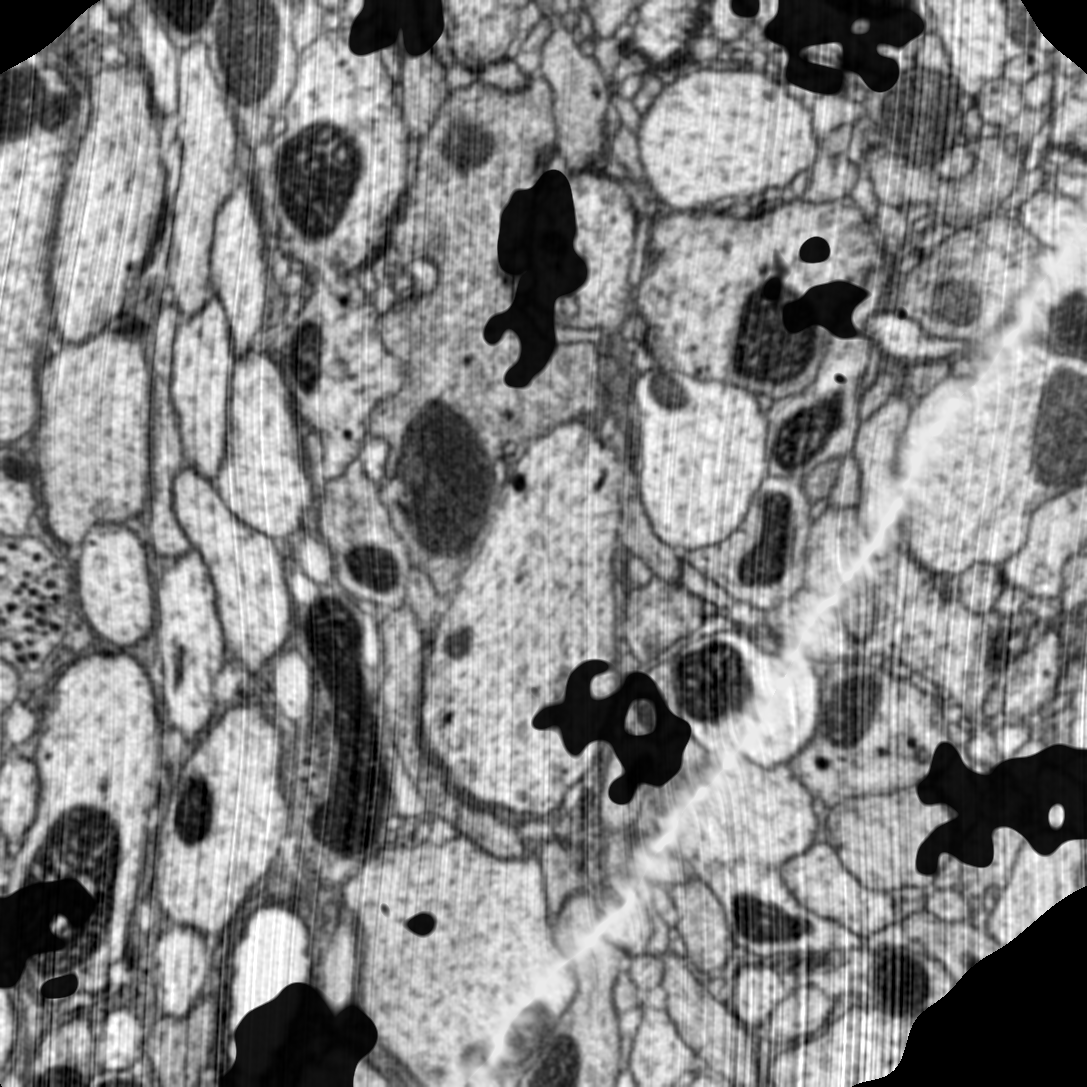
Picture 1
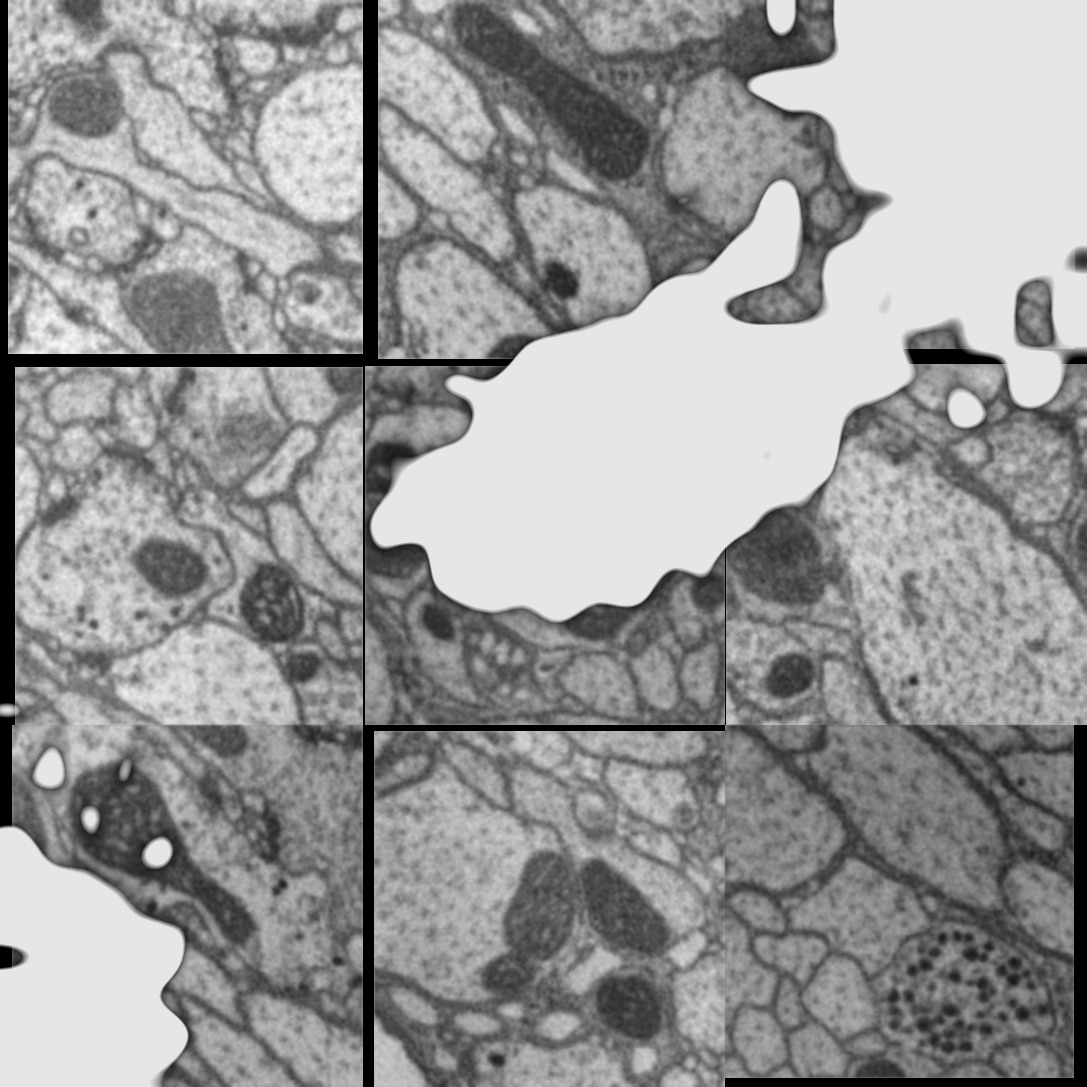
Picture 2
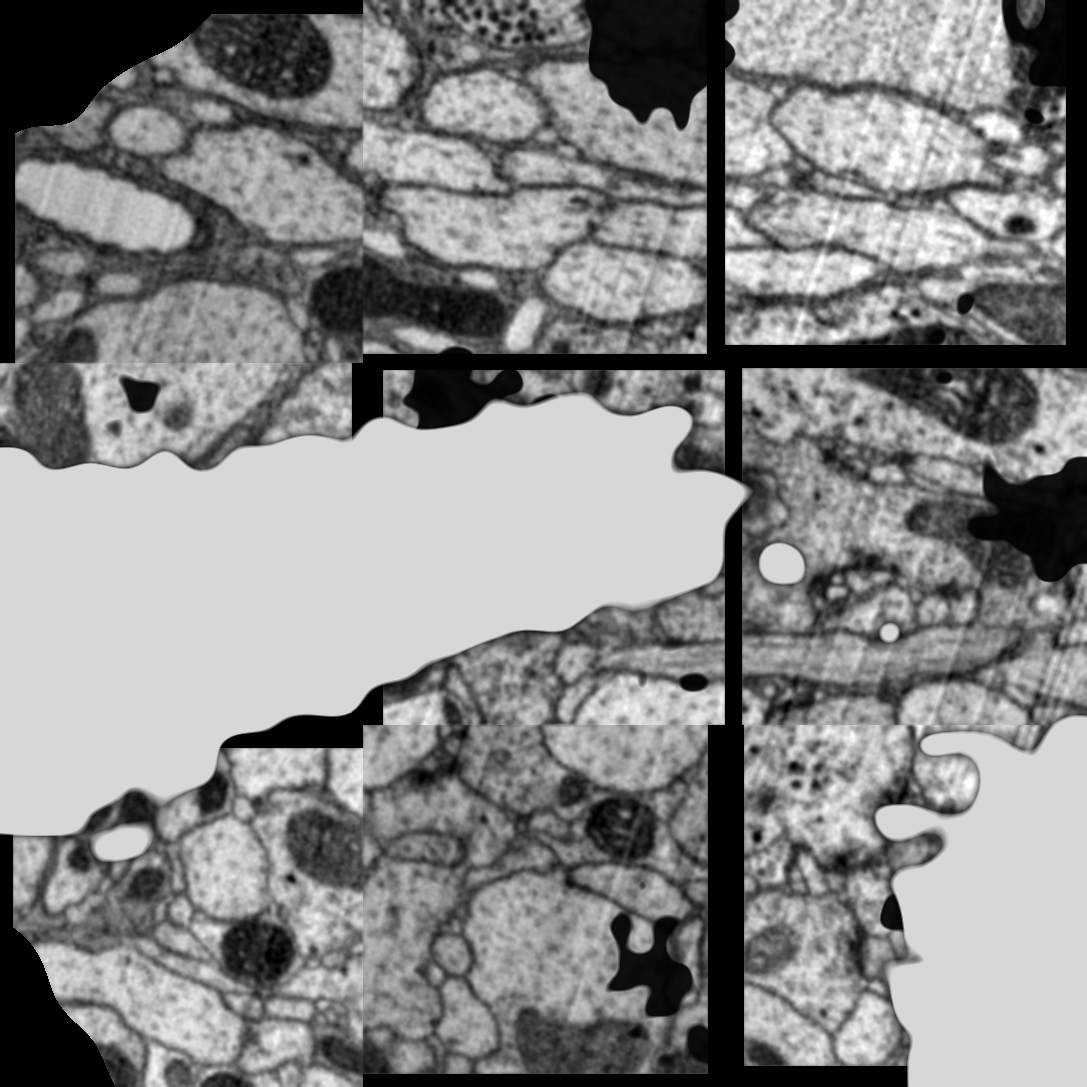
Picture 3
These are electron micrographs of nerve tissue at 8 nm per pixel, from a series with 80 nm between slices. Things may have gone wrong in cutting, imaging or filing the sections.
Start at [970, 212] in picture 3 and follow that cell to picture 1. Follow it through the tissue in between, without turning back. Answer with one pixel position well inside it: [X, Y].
[161, 56]

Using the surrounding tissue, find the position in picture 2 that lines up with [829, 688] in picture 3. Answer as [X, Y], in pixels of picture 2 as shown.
[41, 650]

